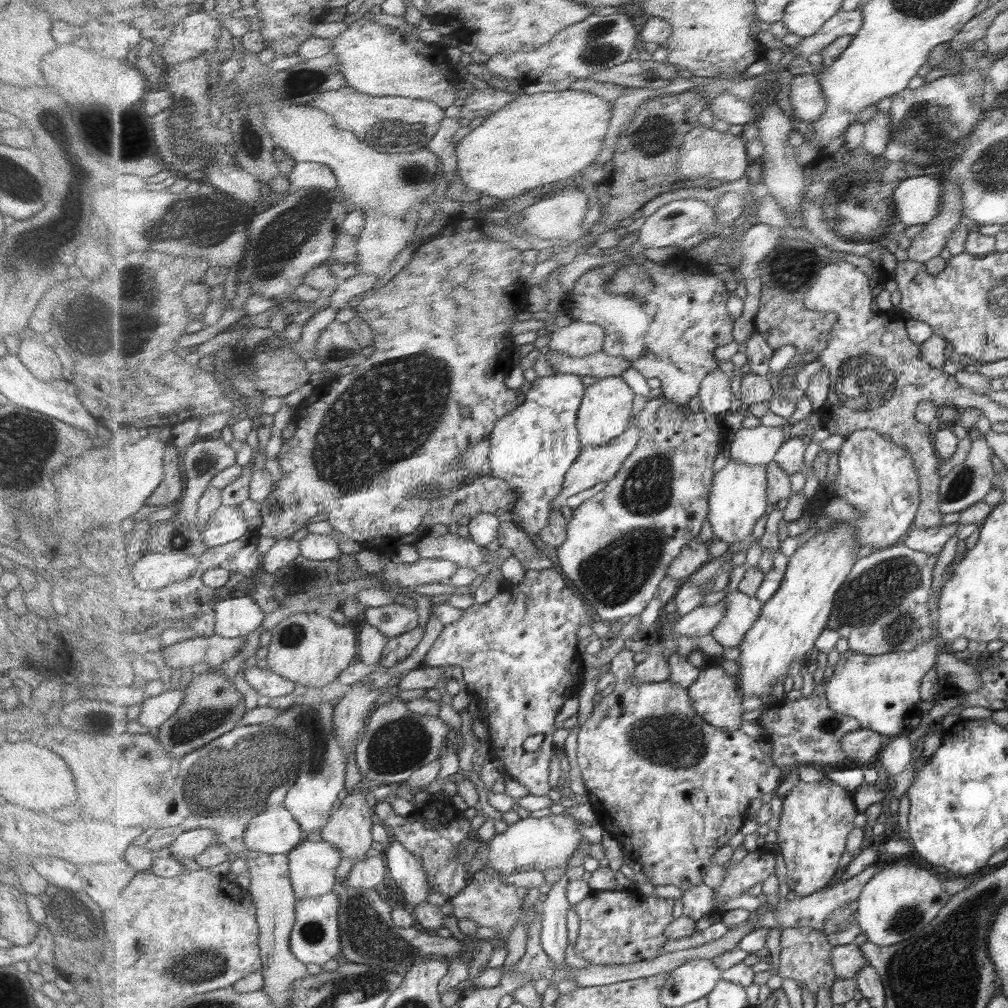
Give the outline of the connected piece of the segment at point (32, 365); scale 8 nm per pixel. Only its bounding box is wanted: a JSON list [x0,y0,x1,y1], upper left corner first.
[17,338,62,382]

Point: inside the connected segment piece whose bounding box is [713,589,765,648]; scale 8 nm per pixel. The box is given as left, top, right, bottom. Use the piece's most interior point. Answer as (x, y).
(744, 610)

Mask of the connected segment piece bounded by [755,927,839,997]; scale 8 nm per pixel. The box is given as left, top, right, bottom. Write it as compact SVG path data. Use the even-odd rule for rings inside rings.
M812 927L786 928L781 937L780 966L778 968L771 967L769 971L762 974L758 973L755 983L760 986L766 985L768 980L777 974L784 979L795 980L801 988L809 988L816 997L822 988L833 988L839 979L836 974L837 968L834 965L833 950L834 944L830 941L830 937L820 929Z

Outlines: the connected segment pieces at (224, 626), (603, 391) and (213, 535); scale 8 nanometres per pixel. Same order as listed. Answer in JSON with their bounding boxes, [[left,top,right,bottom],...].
[[215,593,268,638],[578,376,636,447],[203,505,250,548]]

